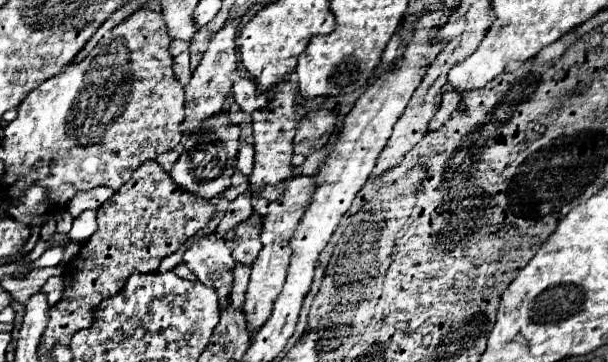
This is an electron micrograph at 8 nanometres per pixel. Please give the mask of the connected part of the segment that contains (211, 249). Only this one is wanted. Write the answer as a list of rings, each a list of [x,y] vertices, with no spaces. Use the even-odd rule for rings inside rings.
[[[214,233],[200,237],[182,259],[188,269],[196,273],[198,281],[216,289],[220,303],[226,307],[232,293],[232,269],[236,265],[226,241],[218,239]]]

